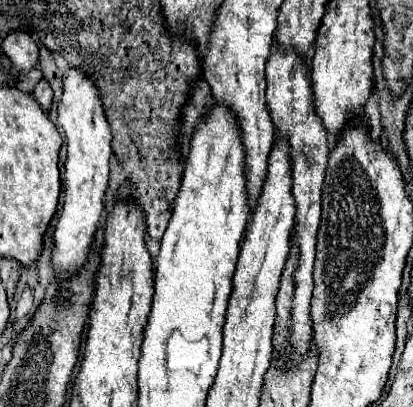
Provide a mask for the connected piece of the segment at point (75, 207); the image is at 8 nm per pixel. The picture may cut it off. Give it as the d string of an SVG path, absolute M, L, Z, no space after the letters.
M68 66L68 70L62 76L62 98L58 102L58 122L66 134L68 156L66 156L66 176L64 176L64 206L54 232L56 248L52 250L52 264L56 268L56 276L66 280L70 274L78 272L80 266L86 262L90 254L90 244L94 240L92 236L100 228L100 218L104 214L102 202L108 188L108 172L110 172L110 156L112 156L110 126L104 114L104 106L100 102L100 90L96 90L96 84L92 82L92 78L88 78L88 74L84 74L84 70L76 70L74 66Z

